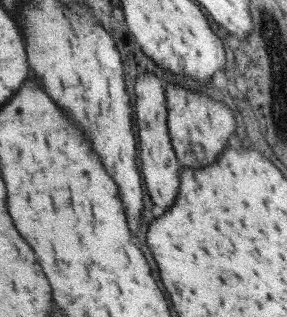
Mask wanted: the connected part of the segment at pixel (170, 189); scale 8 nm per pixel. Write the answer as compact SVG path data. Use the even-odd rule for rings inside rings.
M142 74L136 80L136 124L140 138L140 160L142 160L142 176L144 186L148 188L148 196L152 202L166 210L178 196L180 178L178 178L178 159L172 149L167 127L167 104L162 80L154 74Z

